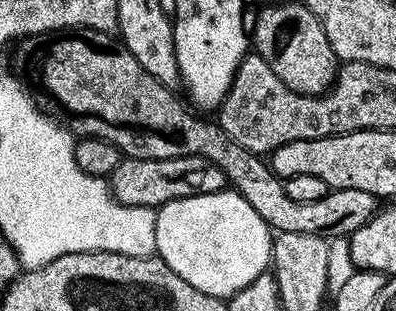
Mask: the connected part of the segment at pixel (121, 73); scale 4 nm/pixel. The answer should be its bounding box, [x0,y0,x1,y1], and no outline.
[16,27,379,240]

